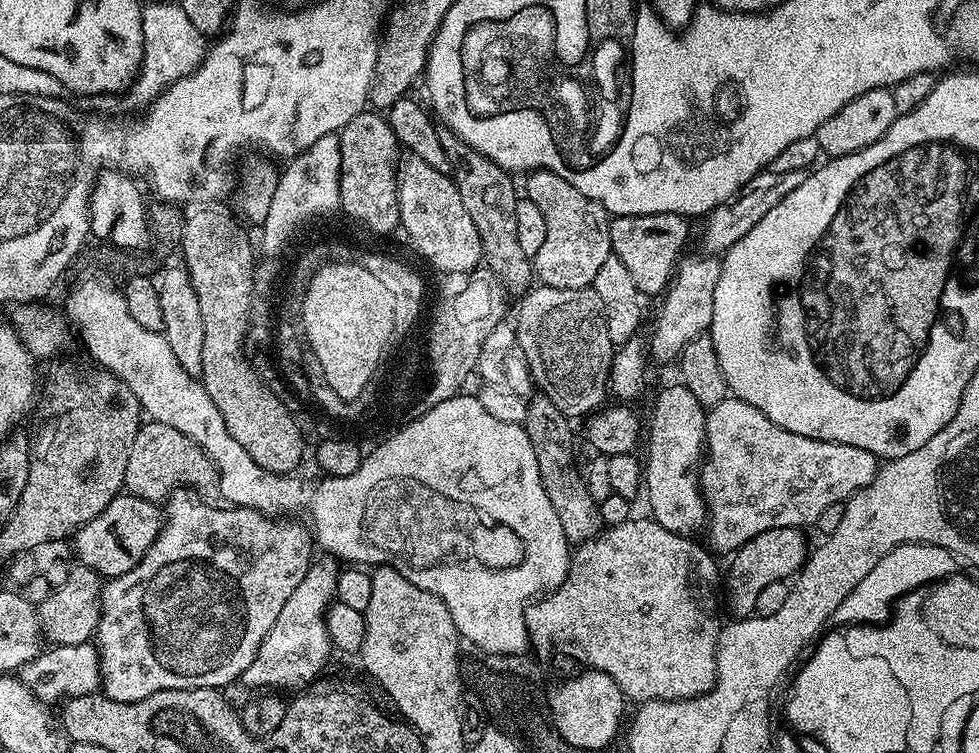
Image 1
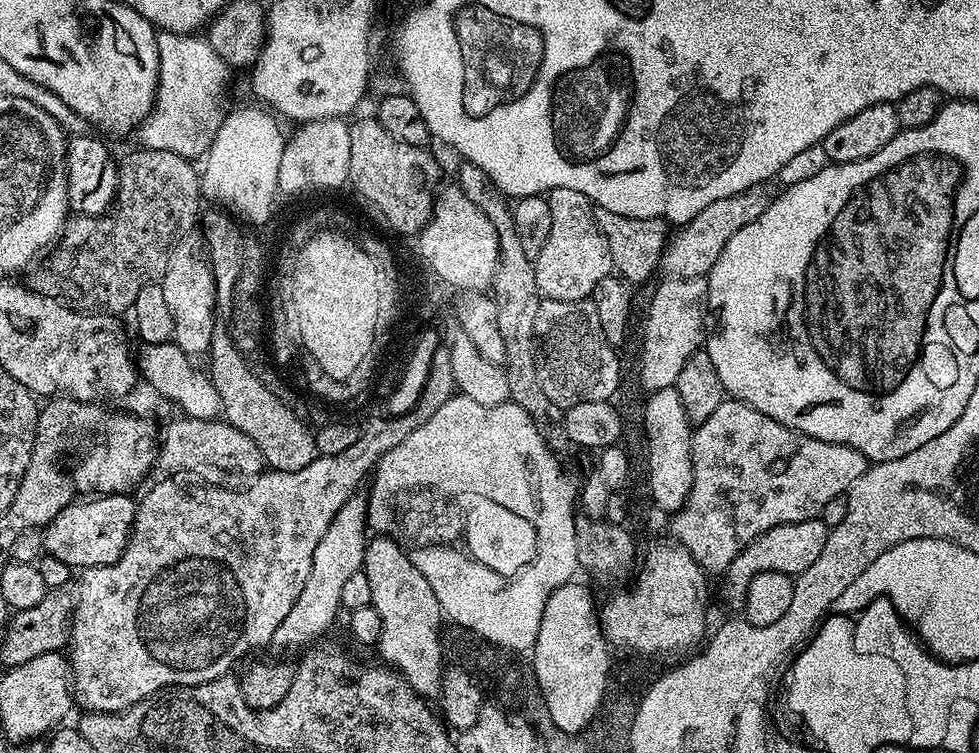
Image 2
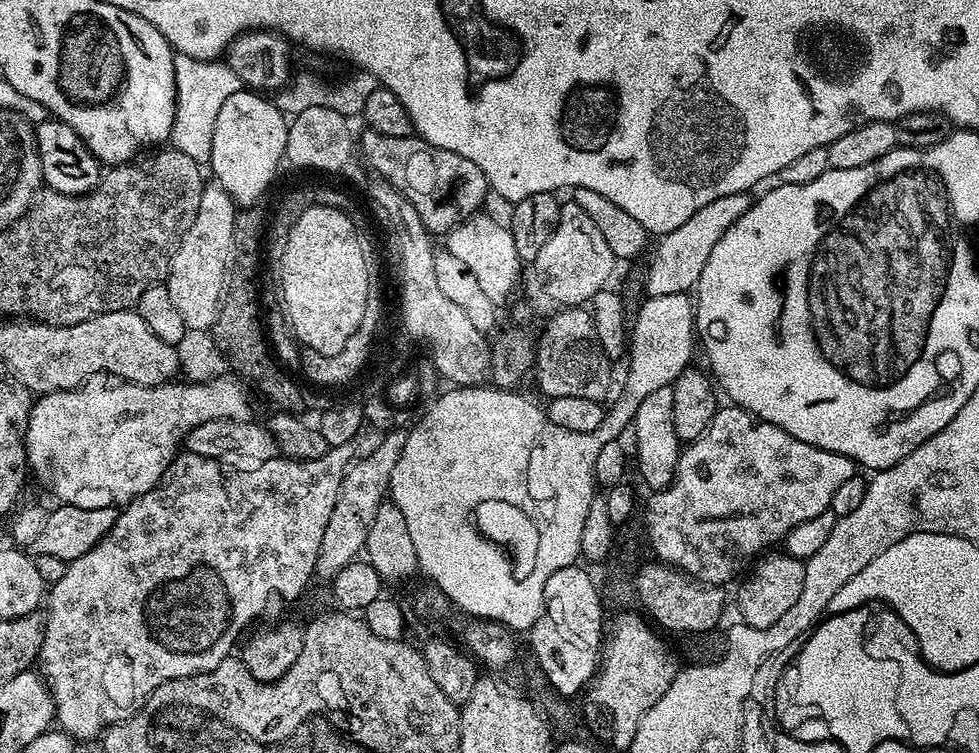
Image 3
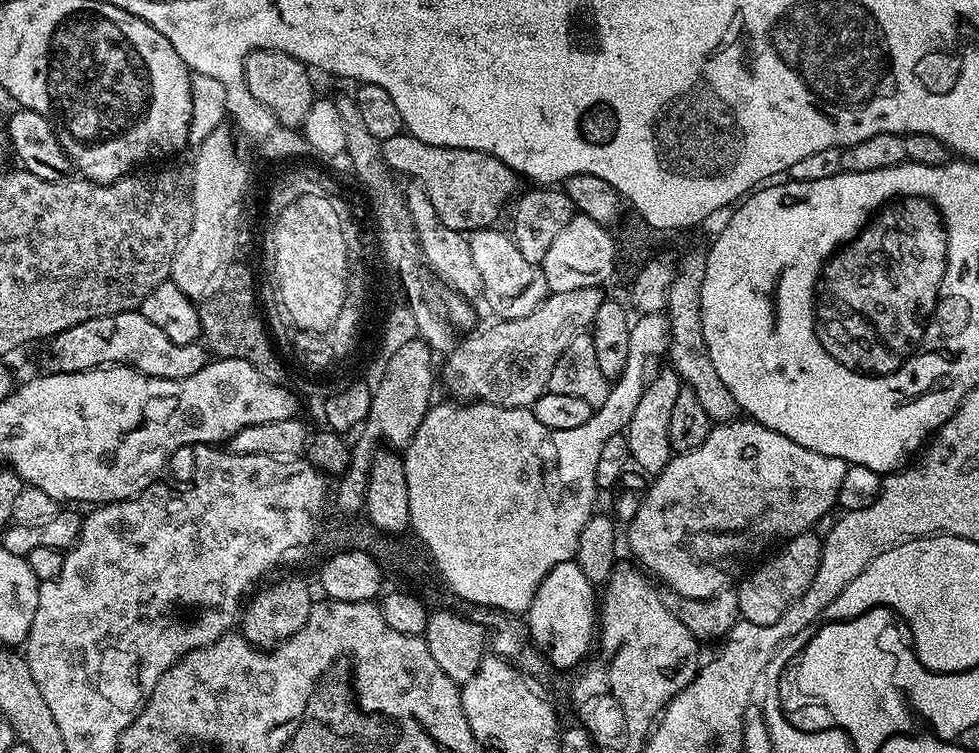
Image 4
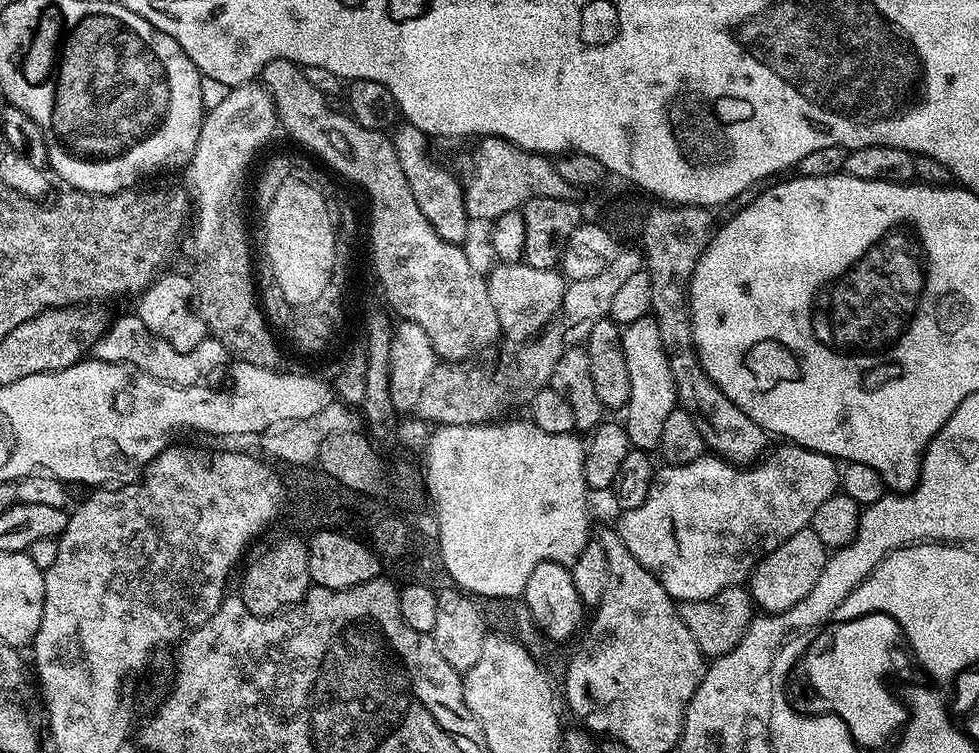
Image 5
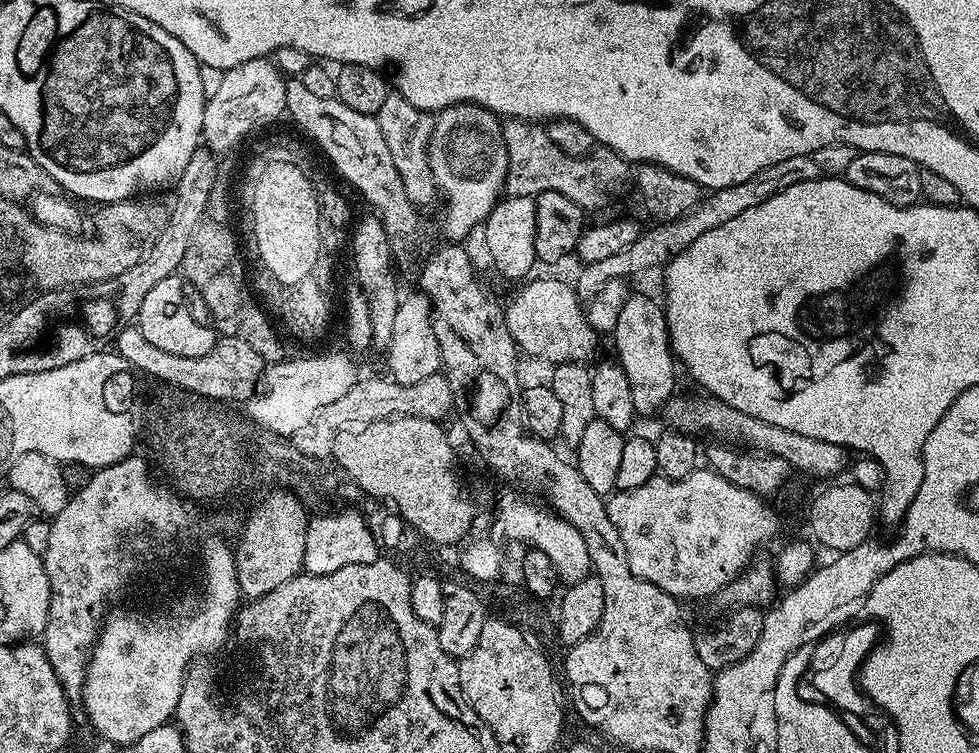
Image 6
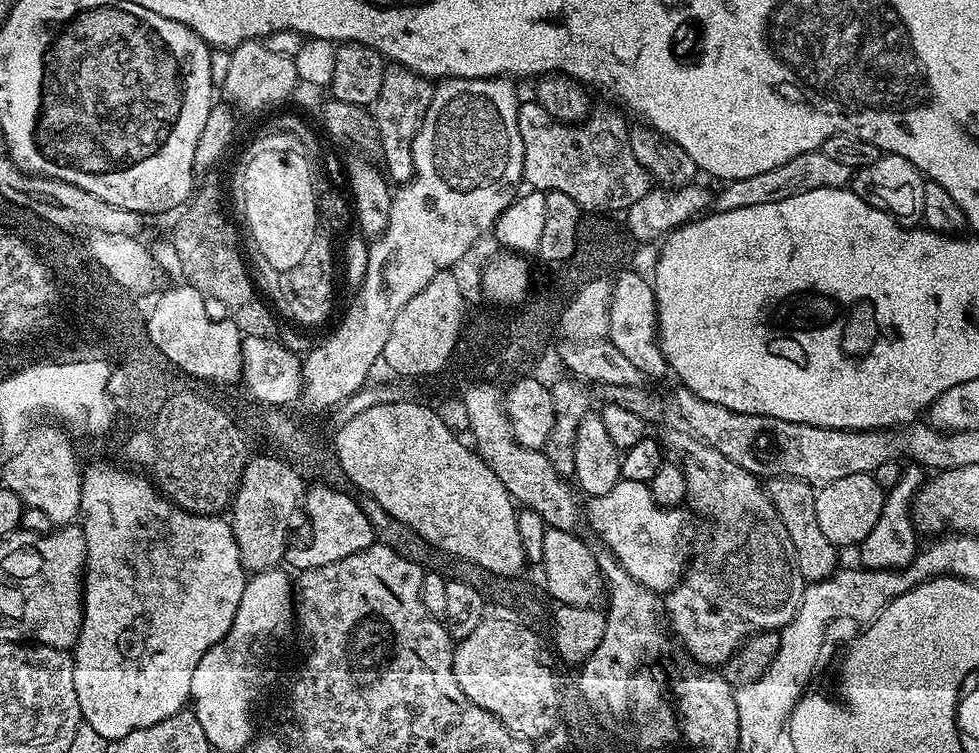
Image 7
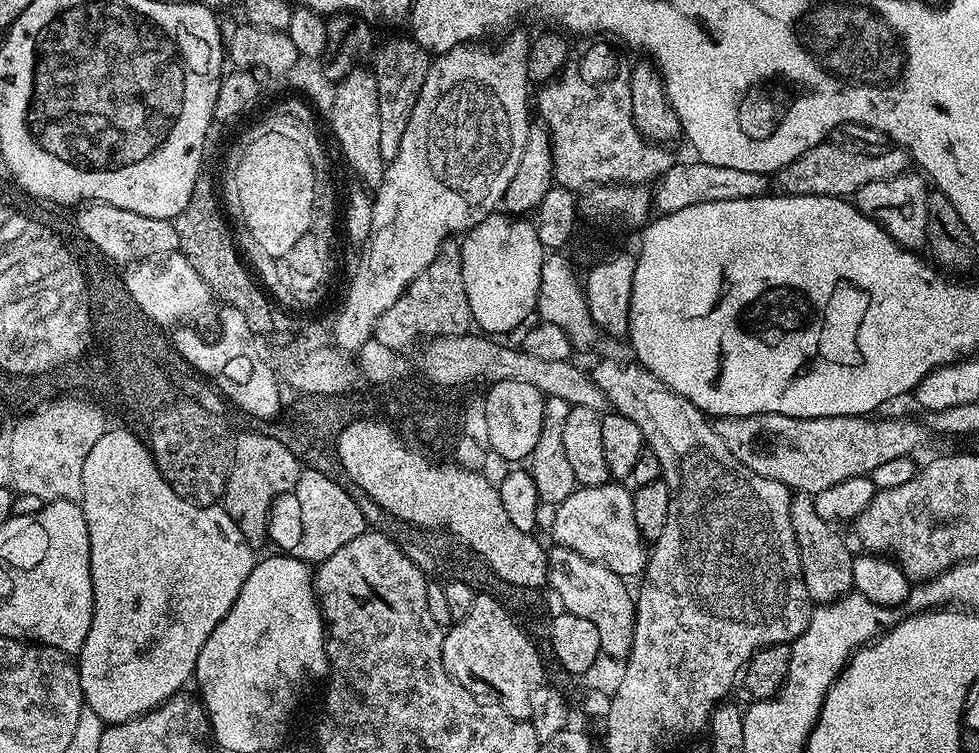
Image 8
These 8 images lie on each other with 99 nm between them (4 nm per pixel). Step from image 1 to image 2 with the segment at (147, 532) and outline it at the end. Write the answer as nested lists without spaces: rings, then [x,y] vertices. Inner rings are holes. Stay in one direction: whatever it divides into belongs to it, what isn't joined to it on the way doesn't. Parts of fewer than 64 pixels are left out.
[[[128,494],[97,495],[85,499],[88,500],[85,504],[73,502],[66,505],[62,514],[58,514],[58,518],[42,529],[44,552],[58,558],[72,570],[97,568],[118,562],[132,537],[137,506],[137,501],[132,498]]]

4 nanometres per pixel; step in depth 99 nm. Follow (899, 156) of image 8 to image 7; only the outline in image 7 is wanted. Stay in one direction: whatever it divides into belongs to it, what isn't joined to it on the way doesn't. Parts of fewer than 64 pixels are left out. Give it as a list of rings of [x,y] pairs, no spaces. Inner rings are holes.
[[[819,150],[798,154],[798,158],[790,158],[790,162],[782,162],[782,166],[774,166],[774,170],[766,170],[762,174],[754,174],[751,178],[729,180],[723,185],[721,192],[714,196],[715,211],[738,210],[742,206],[762,206],[766,202],[782,202],[782,198],[790,198],[794,194],[806,194],[806,190],[822,190],[823,188],[842,188],[849,183],[850,170],[842,166],[842,162],[834,162],[826,158]]]

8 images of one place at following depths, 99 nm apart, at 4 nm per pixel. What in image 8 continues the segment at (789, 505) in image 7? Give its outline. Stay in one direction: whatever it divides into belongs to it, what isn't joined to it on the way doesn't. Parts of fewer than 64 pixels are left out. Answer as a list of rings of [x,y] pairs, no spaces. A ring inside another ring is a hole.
[[[796,492],[790,506],[794,536],[800,547],[802,568],[809,601],[813,605],[832,604],[853,591],[854,552],[844,545],[844,540],[835,532],[833,525],[822,518],[815,509],[814,499],[809,493]]]

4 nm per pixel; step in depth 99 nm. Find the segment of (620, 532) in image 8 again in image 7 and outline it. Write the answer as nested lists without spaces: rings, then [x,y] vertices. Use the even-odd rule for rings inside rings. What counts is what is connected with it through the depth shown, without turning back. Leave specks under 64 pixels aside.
[[[622,479],[614,486],[614,490],[591,497],[587,503],[586,524],[592,527],[593,534],[604,543],[601,545],[612,553],[622,570],[630,574],[630,578],[657,594],[666,594],[674,585],[680,583],[686,571],[686,559],[684,560],[684,548],[680,545],[680,539],[684,536],[684,516],[679,512],[679,507],[659,504],[653,498],[649,485]]]

